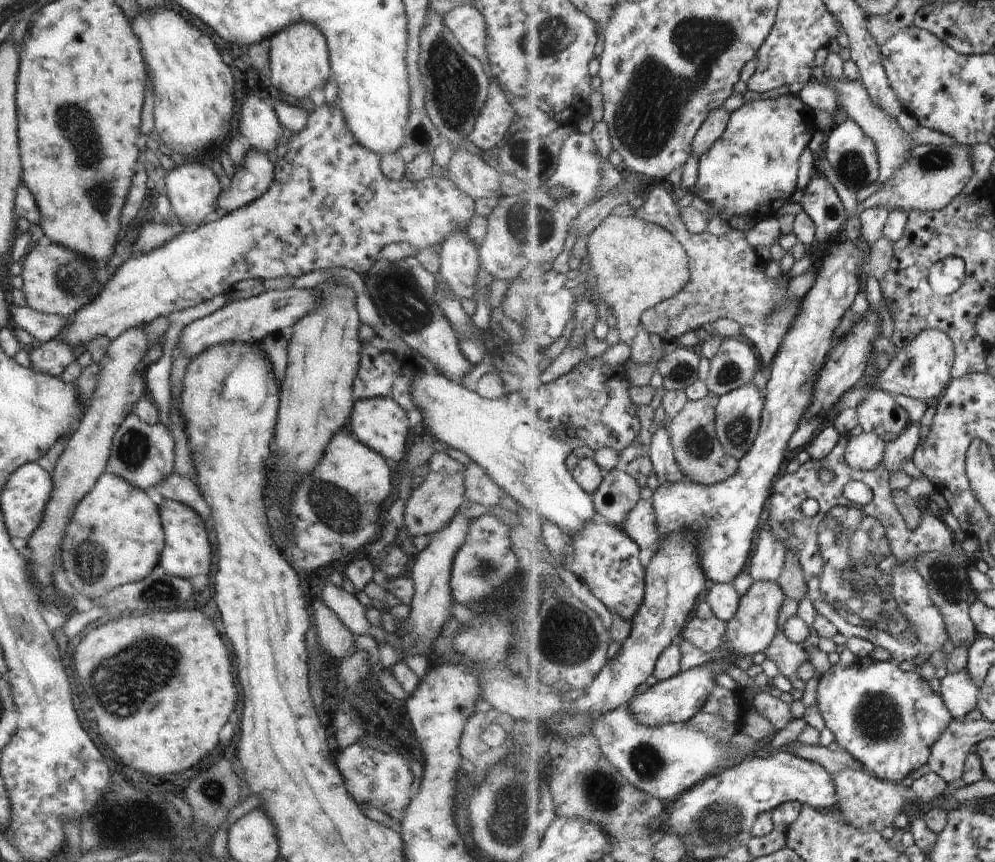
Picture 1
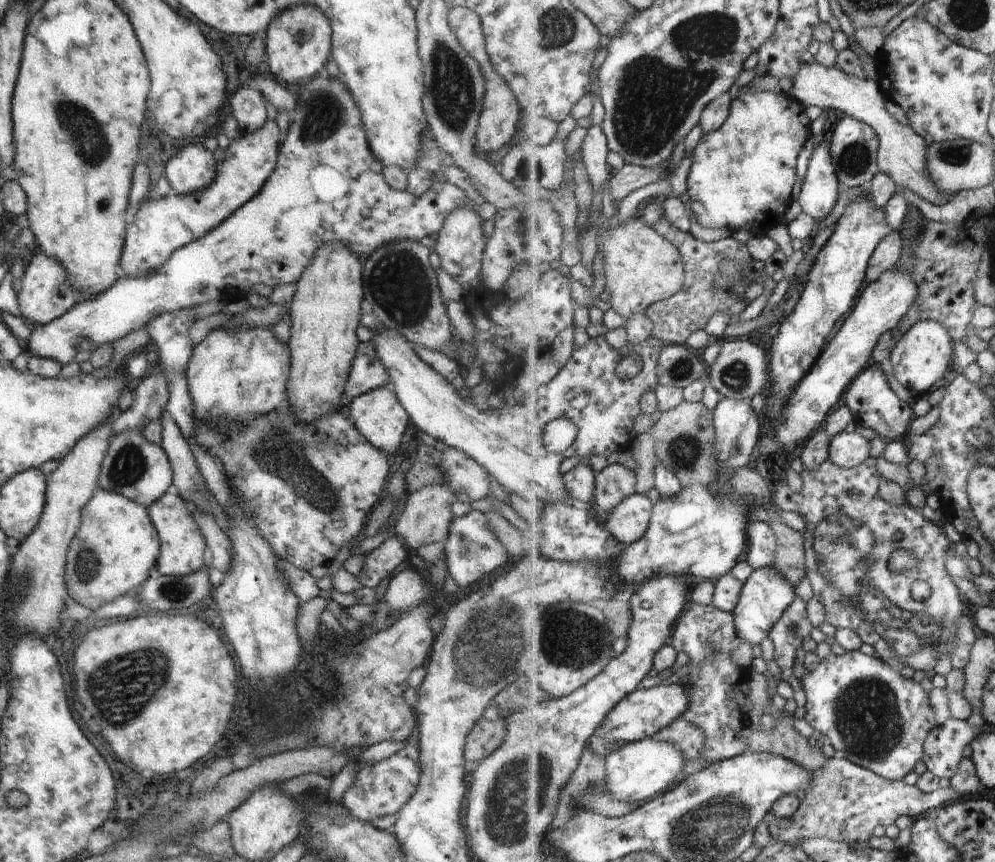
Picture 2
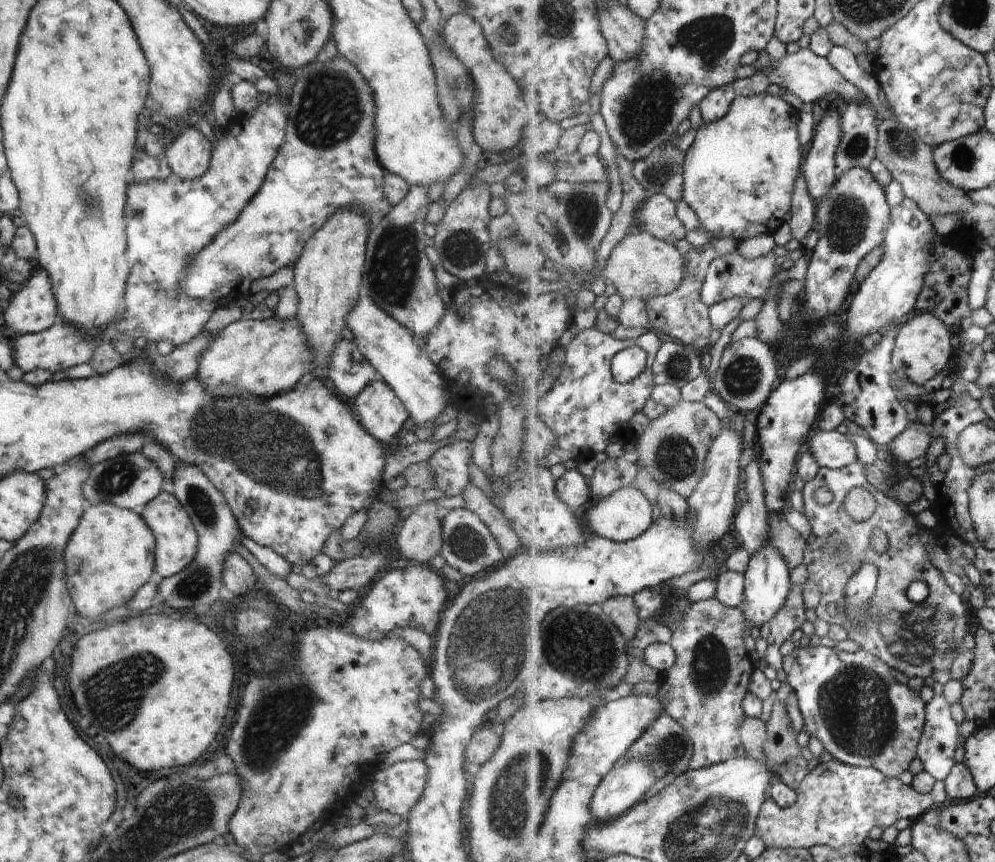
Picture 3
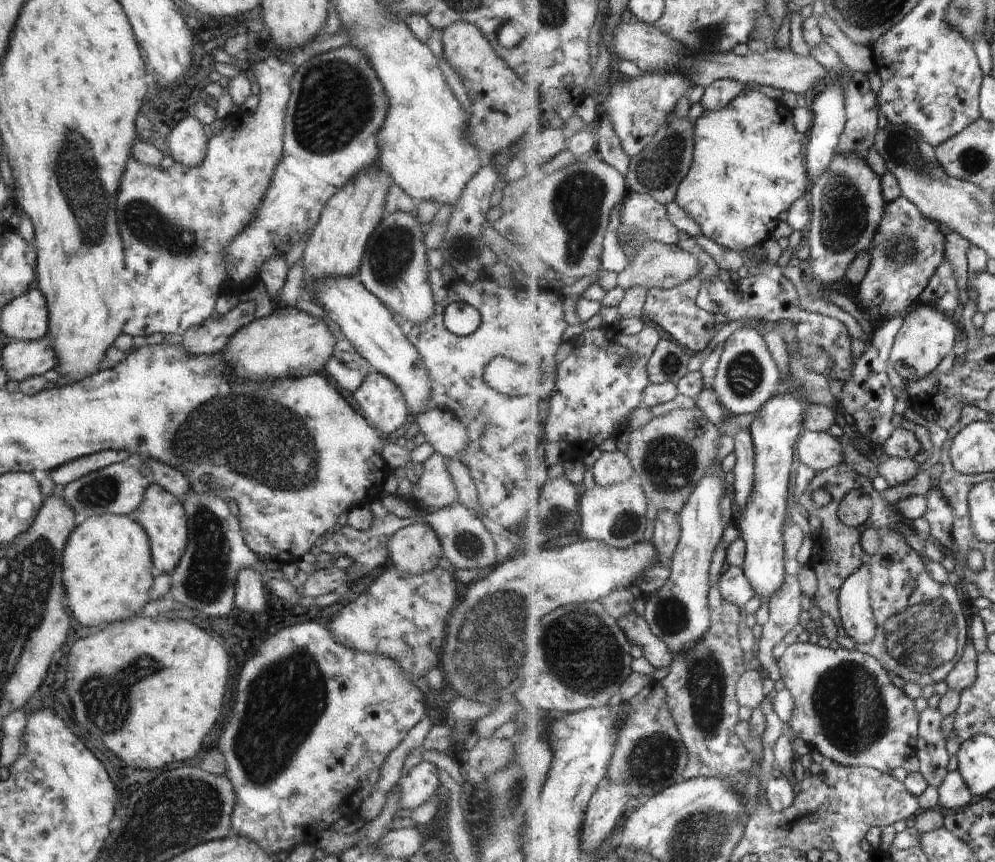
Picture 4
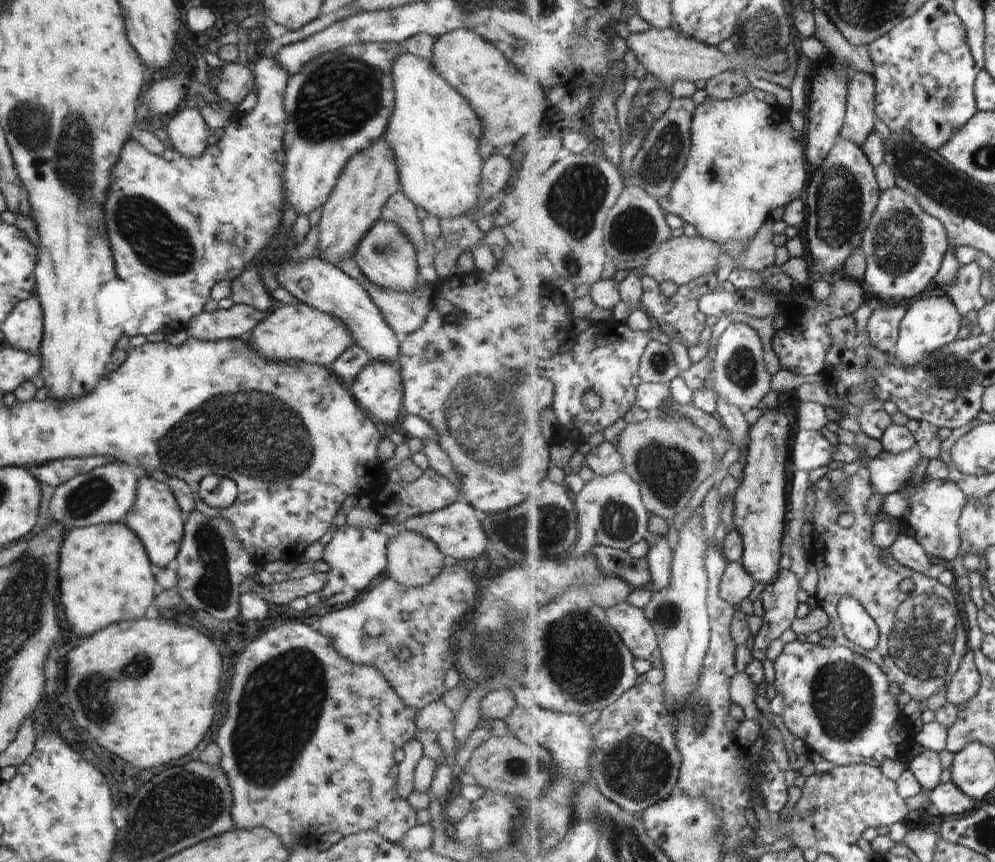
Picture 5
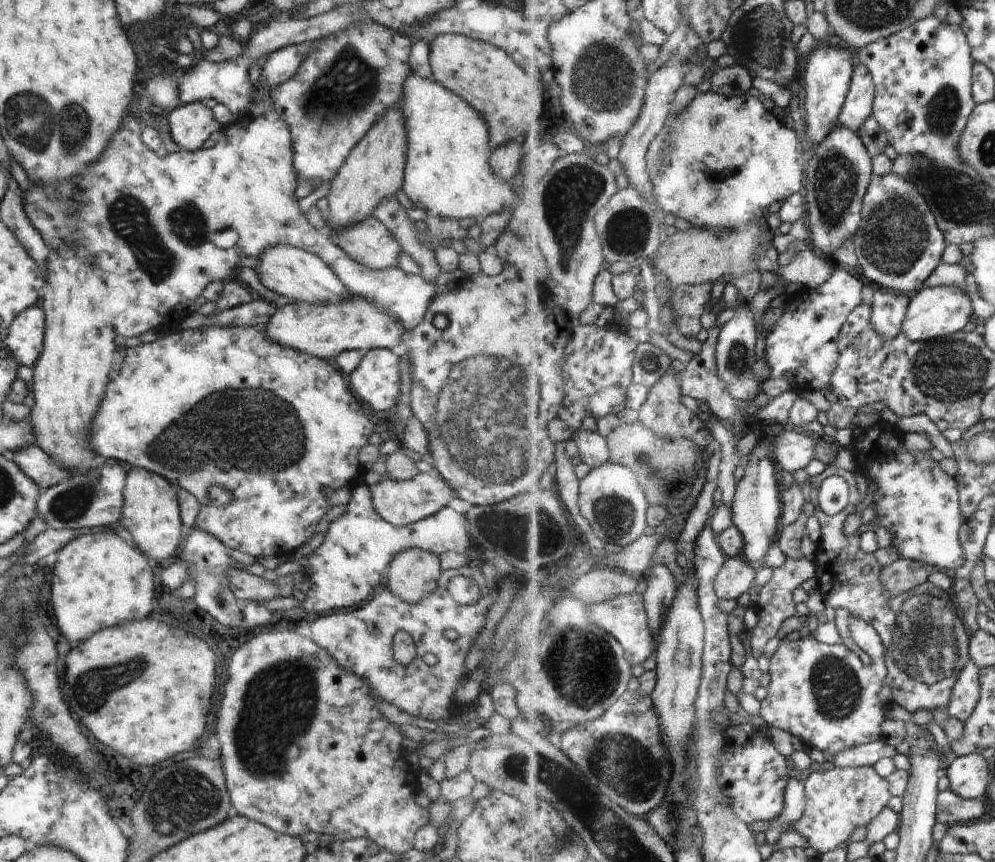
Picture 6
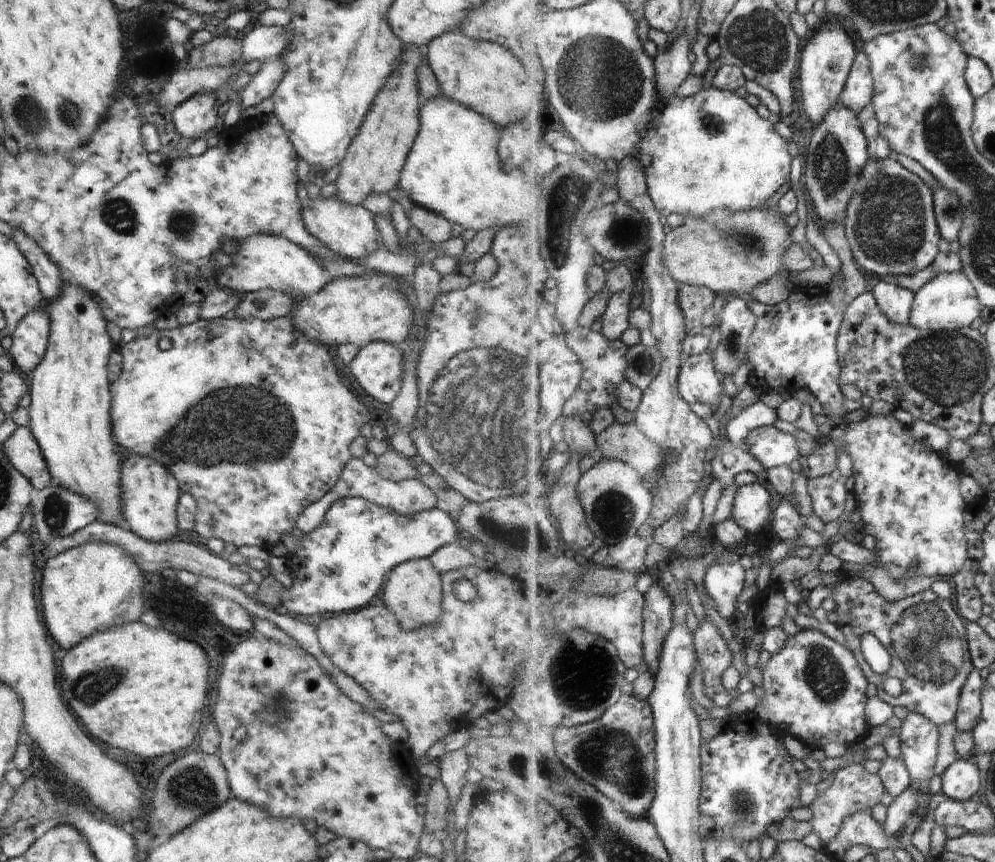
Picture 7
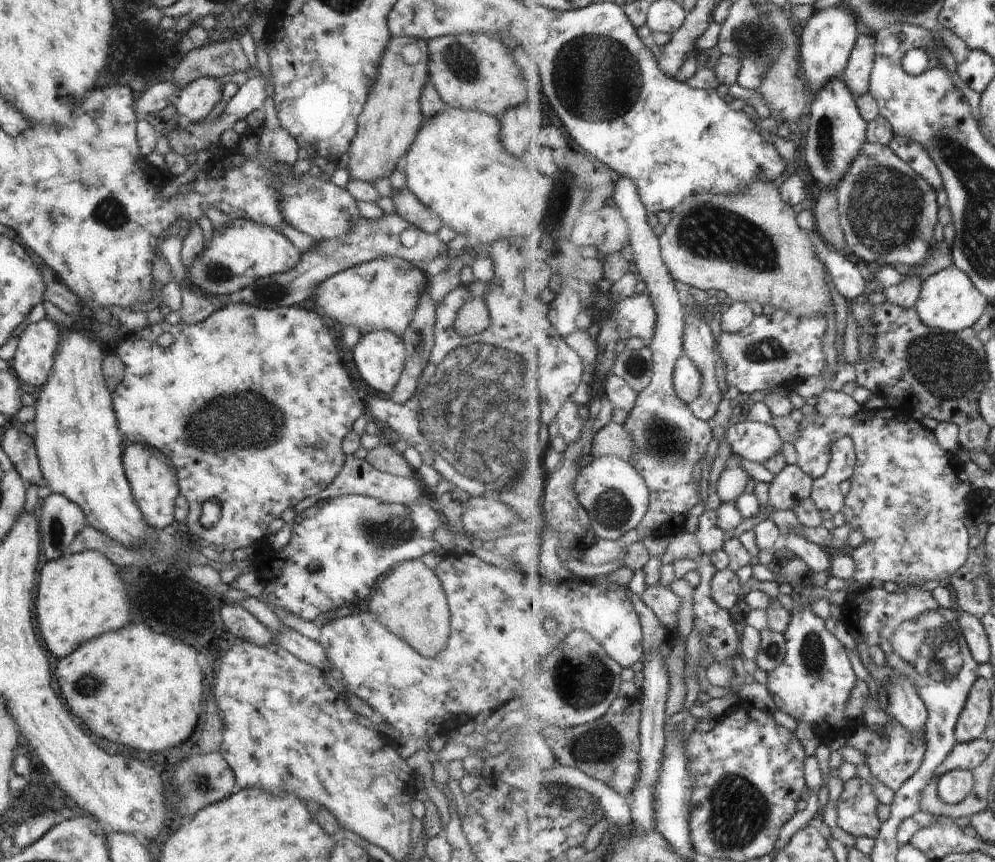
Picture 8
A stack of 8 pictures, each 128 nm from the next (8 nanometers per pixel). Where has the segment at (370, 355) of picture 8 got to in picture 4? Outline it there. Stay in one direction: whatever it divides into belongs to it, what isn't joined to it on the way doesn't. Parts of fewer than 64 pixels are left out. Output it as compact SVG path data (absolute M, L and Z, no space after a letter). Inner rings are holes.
M376 370L366 375L353 396L364 418L371 420L384 439L412 418L402 391L393 380Z

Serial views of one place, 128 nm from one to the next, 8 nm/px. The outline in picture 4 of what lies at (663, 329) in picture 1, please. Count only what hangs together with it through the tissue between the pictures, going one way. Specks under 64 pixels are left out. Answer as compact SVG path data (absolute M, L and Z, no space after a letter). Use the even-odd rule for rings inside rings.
M688 236L677 243L684 250L689 250L699 256L701 260L701 274L673 289L664 290L653 288L650 290L644 315L650 320L652 325L660 325L661 328L669 332L680 344L683 344L694 354L700 355L703 350L708 348L710 340L716 336L719 325L716 323L714 313L704 310L698 304L698 297L701 294L704 283L710 282L710 278L718 280L718 274L720 274L721 268L715 261L715 258L712 258L710 253L701 244L696 242L696 238Z

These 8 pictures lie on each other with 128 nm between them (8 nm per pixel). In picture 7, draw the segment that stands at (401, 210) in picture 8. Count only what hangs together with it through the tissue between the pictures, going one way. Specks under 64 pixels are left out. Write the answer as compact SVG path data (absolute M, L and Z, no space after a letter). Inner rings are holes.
M412 202L412 206L406 219L408 225L416 227L426 240L434 243L446 242L452 238L452 223L446 220L442 214L436 214L422 206L416 205Z

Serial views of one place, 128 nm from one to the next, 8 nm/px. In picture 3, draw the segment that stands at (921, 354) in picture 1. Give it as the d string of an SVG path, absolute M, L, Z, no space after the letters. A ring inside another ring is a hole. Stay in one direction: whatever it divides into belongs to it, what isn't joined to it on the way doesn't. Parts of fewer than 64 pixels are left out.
M916 312L901 325L893 354L895 372L900 378L906 377L918 385L928 384L932 378L949 368L953 356L958 356L954 355L955 348L952 346L954 332L954 328L934 313Z

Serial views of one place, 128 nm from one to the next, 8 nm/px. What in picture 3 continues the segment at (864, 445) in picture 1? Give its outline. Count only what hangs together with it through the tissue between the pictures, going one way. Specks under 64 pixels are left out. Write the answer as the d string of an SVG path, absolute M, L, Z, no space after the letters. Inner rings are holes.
M819 430L810 442L810 450L822 467L841 469L859 460L855 442L837 431Z

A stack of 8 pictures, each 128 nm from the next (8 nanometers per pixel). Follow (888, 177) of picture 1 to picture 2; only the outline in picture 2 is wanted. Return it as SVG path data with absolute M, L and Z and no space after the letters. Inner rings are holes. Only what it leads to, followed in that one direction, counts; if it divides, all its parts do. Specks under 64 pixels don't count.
M818 60L807 62L796 75L792 95L806 106L816 105L824 111L827 108L842 110L847 115L871 124L881 136L878 150L880 172L888 173L898 185L908 188L920 198L934 205L942 206L952 201L956 192L938 192L937 184L929 171L929 141L912 125L898 120L887 108L886 92L878 80L857 78L840 67L829 67Z

